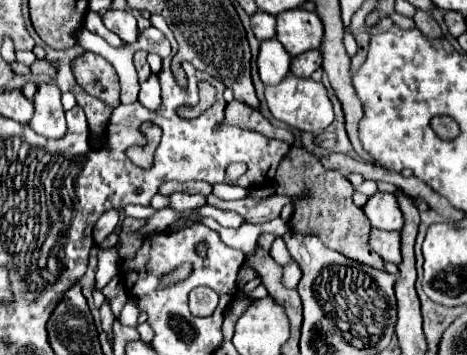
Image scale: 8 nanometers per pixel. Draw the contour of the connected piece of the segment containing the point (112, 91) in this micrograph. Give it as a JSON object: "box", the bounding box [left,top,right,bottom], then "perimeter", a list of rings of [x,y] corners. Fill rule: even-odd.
{"box":[73,52,121,108],"perimeter":[[[85,52],[81,58],[73,62],[73,72],[75,72],[77,82],[87,94],[103,100],[111,108],[121,104],[119,102],[119,78],[107,60],[103,60],[97,54]]]}

